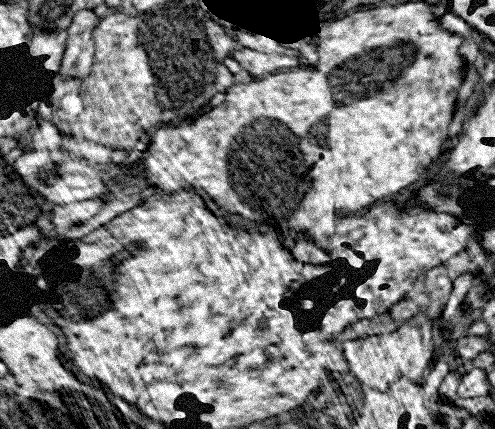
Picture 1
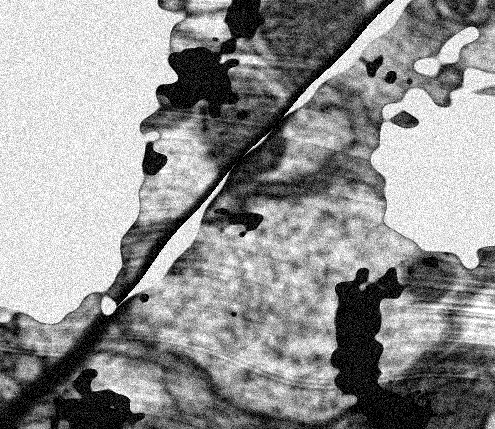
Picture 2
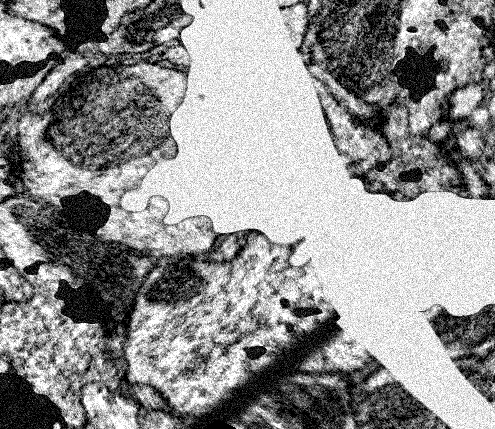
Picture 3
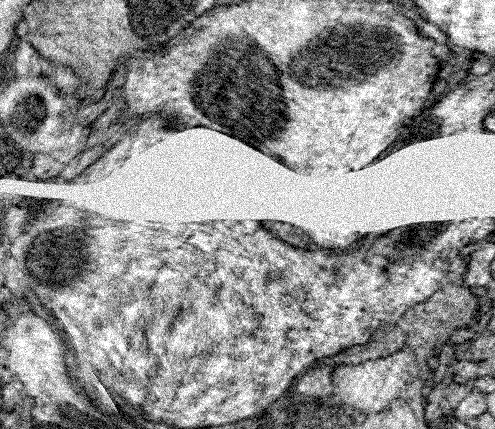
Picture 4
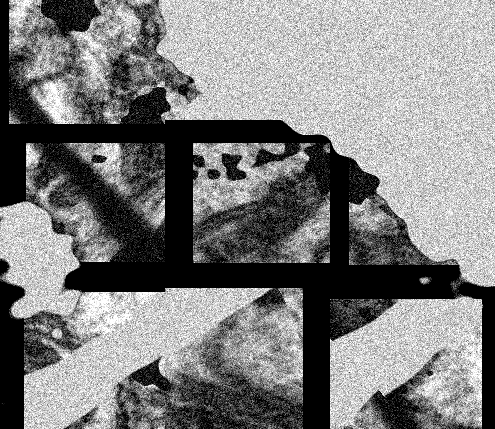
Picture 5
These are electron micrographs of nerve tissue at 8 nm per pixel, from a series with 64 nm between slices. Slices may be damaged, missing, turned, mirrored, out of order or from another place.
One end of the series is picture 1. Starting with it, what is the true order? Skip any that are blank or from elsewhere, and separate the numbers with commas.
1, 4, 5, 2, 3

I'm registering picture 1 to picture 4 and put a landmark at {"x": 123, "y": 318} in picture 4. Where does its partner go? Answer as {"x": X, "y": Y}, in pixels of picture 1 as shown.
{"x": 127, "y": 348}

